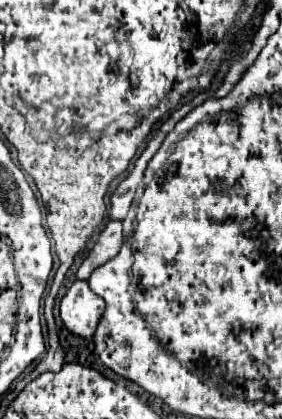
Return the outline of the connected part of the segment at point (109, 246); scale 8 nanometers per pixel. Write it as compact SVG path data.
M108 222L104 226L104 230L100 232L98 242L94 244L90 254L86 256L86 260L78 268L76 278L86 280L92 274L92 270L96 270L104 262L108 262L116 252L120 252L122 242L124 242L124 238L122 238L122 222Z

